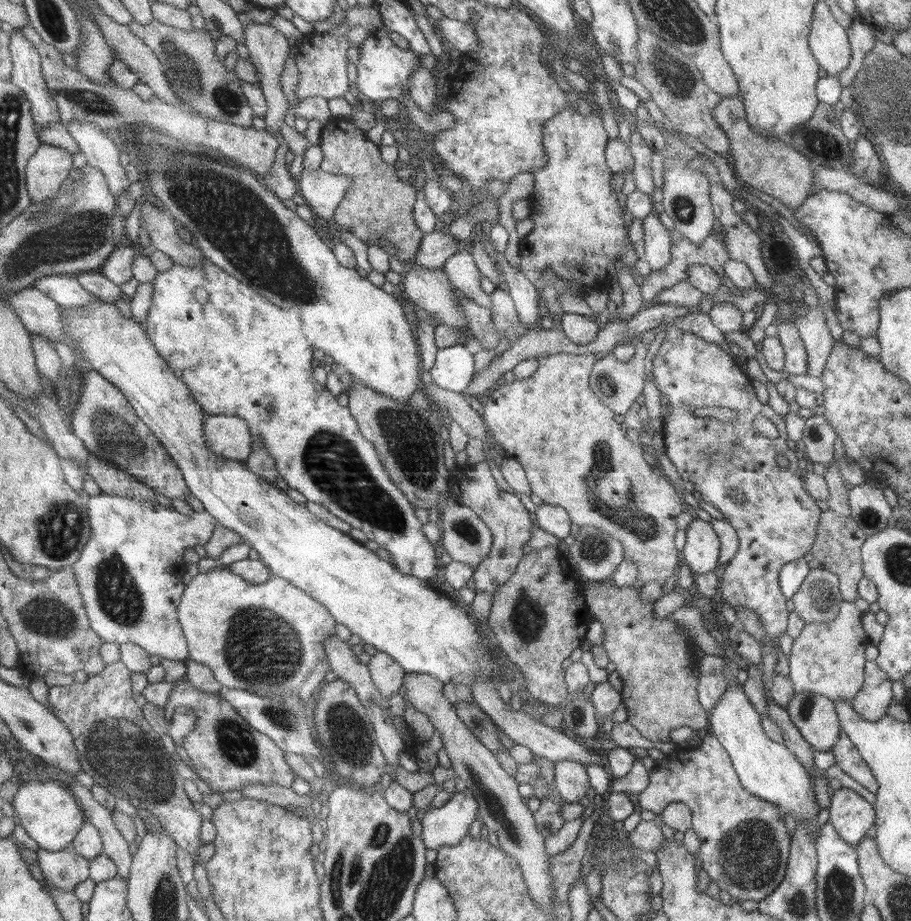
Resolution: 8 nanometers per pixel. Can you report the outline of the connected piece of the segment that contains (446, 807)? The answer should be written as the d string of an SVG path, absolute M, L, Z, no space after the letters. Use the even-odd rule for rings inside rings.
M466 789L465 791L455 792L442 806L432 806L427 809L422 823L422 840L425 847L437 850L441 846L454 846L458 844L469 832L470 824L478 816L478 803L474 795Z

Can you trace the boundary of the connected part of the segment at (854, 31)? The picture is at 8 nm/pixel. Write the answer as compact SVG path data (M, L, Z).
M859 17L853 18L852 25L847 29L850 50L852 51L850 62L848 68L836 77L843 88L850 86L852 80L856 79L856 73L862 68L865 54L876 42L876 31L877 29L872 25L867 24L864 19Z

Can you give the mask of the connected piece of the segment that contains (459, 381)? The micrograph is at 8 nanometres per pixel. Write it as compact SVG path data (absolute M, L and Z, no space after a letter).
M456 344L436 351L434 366L429 370L432 380L440 388L465 392L473 379L474 348Z

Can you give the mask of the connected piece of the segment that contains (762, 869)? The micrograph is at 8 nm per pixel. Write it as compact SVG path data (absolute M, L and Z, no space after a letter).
M707 729L701 735L699 745L694 748L688 746L673 747L667 750L664 759L655 763L653 771L649 773L648 786L637 796L637 808L652 810L658 816L671 802L680 801L691 809L691 828L698 833L700 850L696 857L699 867L703 868L718 888L741 901L760 901L768 897L782 882L789 857L791 837L786 830L783 816L778 807L771 802L754 796L739 781L739 776L733 767L733 762L726 749L718 739Z

